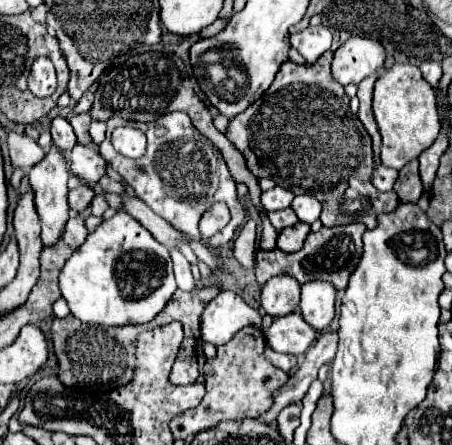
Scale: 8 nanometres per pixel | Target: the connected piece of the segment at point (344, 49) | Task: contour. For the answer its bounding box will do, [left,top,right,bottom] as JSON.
[331,36,385,84]

